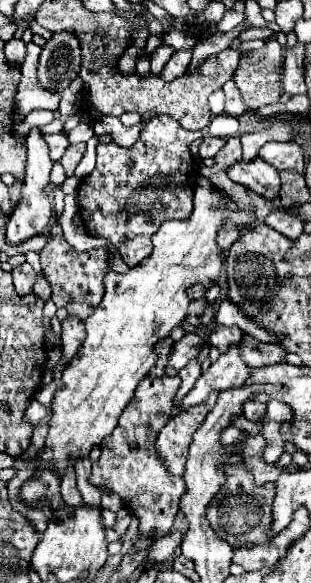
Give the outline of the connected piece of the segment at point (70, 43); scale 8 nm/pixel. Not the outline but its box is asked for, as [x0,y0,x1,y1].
[38,32,80,92]

